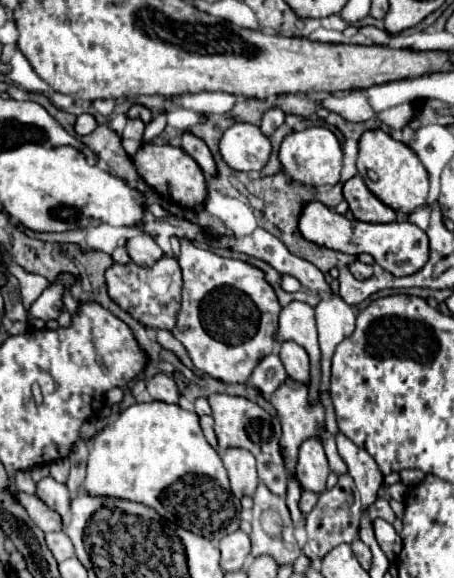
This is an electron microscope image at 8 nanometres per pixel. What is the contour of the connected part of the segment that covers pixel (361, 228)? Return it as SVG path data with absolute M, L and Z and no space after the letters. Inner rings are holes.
M313 201L303 207L301 219L299 219L299 229L305 239L311 239L313 243L325 245L329 249L343 251L349 255L369 253L375 257L377 265L381 265L385 271L391 271L393 275L413 275L429 259L427 233L409 221L393 221L393 223L383 223L383 225L363 223L357 219L347 219L345 215L335 213L333 209L325 207L323 203Z

